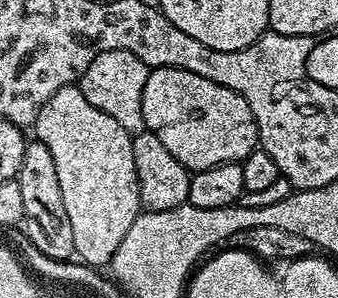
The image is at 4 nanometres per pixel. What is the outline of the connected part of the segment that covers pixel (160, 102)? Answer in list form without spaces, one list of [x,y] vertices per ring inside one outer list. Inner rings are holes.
[[[150,69],[147,87],[143,87],[143,119],[145,120],[146,130],[156,135],[163,142],[163,147],[167,147],[167,151],[171,151],[171,155],[175,155],[175,159],[179,159],[179,163],[183,163],[183,167],[190,171],[215,167],[216,165],[231,163],[232,161],[240,163],[245,160],[247,155],[251,155],[251,151],[258,148],[259,145],[257,124],[251,115],[251,107],[247,107],[244,99],[235,91],[231,91],[219,83],[211,83],[211,79],[203,79],[203,75],[195,75],[191,71],[183,71],[182,69]]]

